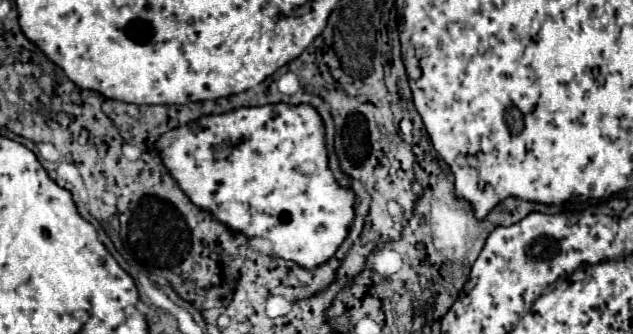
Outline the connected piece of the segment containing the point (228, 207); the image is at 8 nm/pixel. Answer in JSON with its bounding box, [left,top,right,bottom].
[156,102,354,270]

